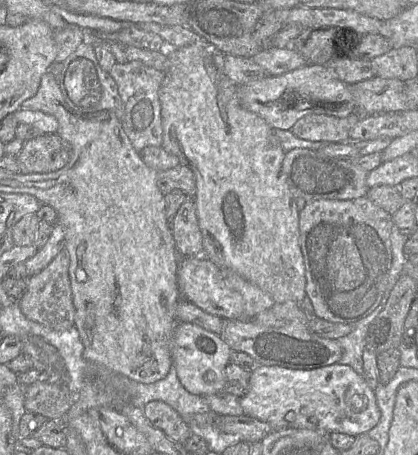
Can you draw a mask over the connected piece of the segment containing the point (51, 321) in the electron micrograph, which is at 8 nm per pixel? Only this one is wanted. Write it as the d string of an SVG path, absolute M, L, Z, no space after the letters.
M64 248L42 271L29 278L25 293L19 300L20 309L26 318L55 331L65 331L75 326L69 265L69 253Z

